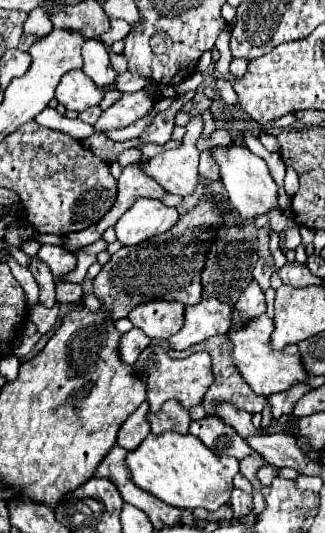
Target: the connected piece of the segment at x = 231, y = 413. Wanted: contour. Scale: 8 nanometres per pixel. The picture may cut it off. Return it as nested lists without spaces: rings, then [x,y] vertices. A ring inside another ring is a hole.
[[[218,402],[218,404],[216,404],[216,416],[222,418],[226,424],[230,424],[242,438],[252,436],[252,434],[274,434],[274,432],[280,432],[286,427],[285,424],[278,423],[270,426],[268,430],[258,430],[258,428],[254,428],[252,422],[250,422],[252,414],[248,414],[246,410],[236,408],[236,406],[230,404],[230,402]]]

